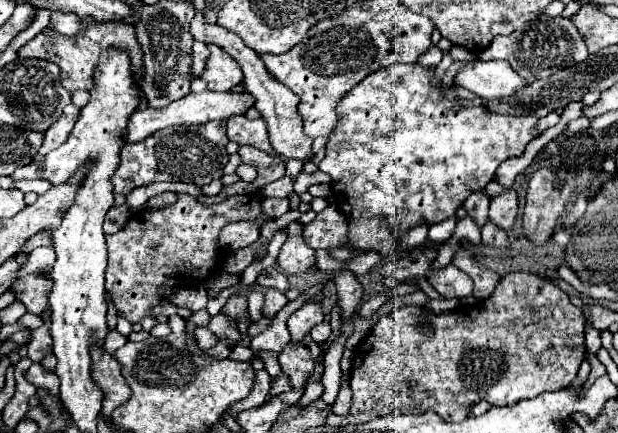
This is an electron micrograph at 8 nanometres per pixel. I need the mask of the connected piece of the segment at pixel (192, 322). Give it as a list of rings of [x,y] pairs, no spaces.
[[[203,308],[203,310],[197,310],[197,312],[193,312],[185,322],[187,322],[187,332],[189,334],[195,334],[195,328],[199,328],[199,326],[207,326],[209,324],[209,312]]]

